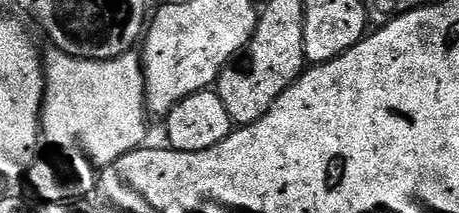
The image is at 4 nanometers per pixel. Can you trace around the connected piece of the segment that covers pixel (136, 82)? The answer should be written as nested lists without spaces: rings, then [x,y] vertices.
[[[49,50],[44,53],[43,63],[45,97],[41,103],[41,134],[44,143],[53,147],[50,149],[82,152],[100,170],[146,143],[145,131],[149,124],[145,121],[145,66],[136,51],[125,52],[119,58],[88,60]]]

